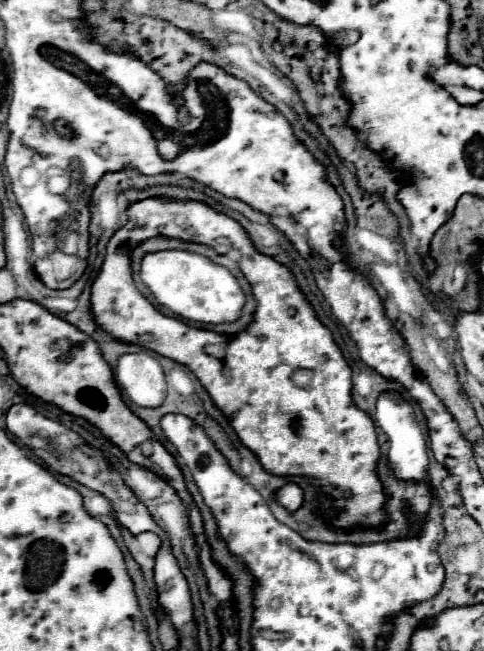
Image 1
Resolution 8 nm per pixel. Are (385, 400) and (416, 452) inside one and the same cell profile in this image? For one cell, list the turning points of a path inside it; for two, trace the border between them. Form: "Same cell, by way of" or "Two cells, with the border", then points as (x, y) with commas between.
Same cell, by way of (413, 443)

